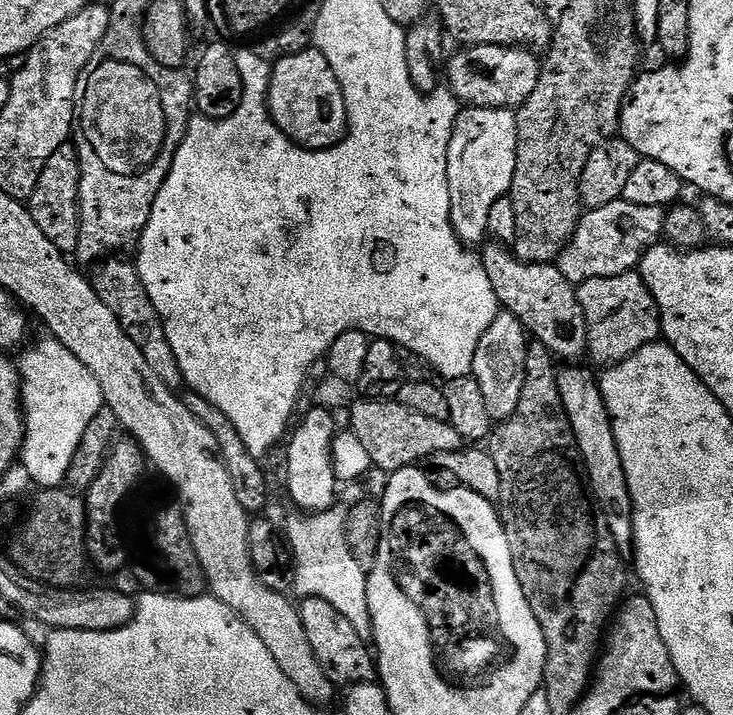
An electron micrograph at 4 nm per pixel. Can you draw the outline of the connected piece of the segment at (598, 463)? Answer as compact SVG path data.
M580 366L564 367L559 369L558 394L562 394L562 406L574 430L574 438L584 459L584 469L592 493L606 518L606 526L610 526L610 534L614 534L614 542L620 548L620 555L625 558L631 557L636 539L630 482L626 482L626 466L622 466L622 454L618 454L618 442L614 438L612 419L606 410L604 395L600 392L600 385L595 375L592 377L586 369L576 368Z

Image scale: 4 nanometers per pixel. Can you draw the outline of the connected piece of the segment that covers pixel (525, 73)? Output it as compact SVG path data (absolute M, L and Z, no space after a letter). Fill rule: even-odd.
M474 44L459 49L456 57L446 64L446 84L461 105L473 108L511 108L519 110L534 94L534 86L540 81L542 60L531 47L494 46Z

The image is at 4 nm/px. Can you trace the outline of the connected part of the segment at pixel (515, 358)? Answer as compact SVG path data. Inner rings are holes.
M501 311L499 316L490 322L486 334L476 347L472 375L476 377L478 386L482 386L482 394L486 397L486 408L490 410L493 421L508 420L514 410L518 410L518 398L522 398L522 382L526 382L526 354L530 337L524 331L522 322L514 318L514 314Z

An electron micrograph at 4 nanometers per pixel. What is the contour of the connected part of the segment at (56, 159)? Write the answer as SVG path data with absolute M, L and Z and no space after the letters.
M75 143L58 146L58 150L50 154L38 178L38 186L34 186L34 194L27 200L26 207L34 222L38 222L42 234L46 234L46 238L50 238L50 242L54 242L60 252L75 253L80 237L80 159Z

